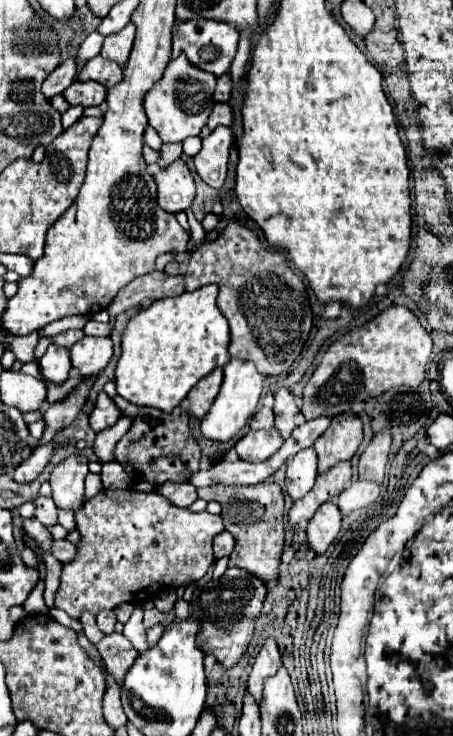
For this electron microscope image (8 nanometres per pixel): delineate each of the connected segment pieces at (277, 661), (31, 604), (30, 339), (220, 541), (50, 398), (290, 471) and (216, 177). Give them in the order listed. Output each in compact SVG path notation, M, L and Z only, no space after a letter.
M267 638L255 656L255 662L247 680L249 692L255 696L257 702L261 702L263 698L263 680L267 676L273 676L279 666L281 666L281 654L279 654L277 642L275 638Z
M43 582L35 586L35 590L25 600L23 608L27 614L49 614L49 608L45 606L45 600L43 600Z
M3 330L3 334L5 334L7 340L11 342L11 350L13 350L13 354L17 356L17 360L21 360L21 362L31 362L31 360L35 360L35 358L33 358L33 350L35 350L37 340L39 340L39 334L37 334L37 332L31 332L29 336L13 336L13 334L9 334L7 330Z
M221 532L213 538L213 552L215 552L215 558L223 558L223 556L229 556L233 552L233 546L235 546L235 540L229 532Z
M73 368L73 370L71 370L71 378L69 378L63 386L57 386L57 388L55 388L55 384L49 384L49 386L47 386L47 390L49 390L49 392L47 392L47 402L49 402L49 404L57 404L57 402L67 400L67 396L69 396L81 382L83 382L83 376Z
M313 448L301 450L293 460L287 464L287 494L297 500L303 498L315 484L317 478L317 454Z
M217 126L213 134L203 138L203 148L195 156L195 170L205 184L213 188L223 186L231 144L233 144L233 134L227 126Z

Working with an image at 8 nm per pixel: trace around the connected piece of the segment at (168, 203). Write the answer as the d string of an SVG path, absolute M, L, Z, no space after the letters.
M175 160L169 168L155 174L159 186L159 206L171 214L183 212L191 206L195 196L195 182L183 160Z

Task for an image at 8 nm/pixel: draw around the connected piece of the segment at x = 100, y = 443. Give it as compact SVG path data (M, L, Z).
M121 416L111 428L107 428L107 430L97 434L95 444L93 444L93 452L97 454L99 462L105 464L105 462L113 462L115 460L113 448L119 442L119 438L129 430L129 424L131 424L131 420L127 416Z

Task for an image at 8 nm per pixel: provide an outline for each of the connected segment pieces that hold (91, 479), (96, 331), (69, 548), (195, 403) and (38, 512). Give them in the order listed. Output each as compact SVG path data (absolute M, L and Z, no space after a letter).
M87 474L85 478L85 500L91 500L99 490L103 490L103 484L101 484L101 476L97 474Z
M89 320L83 328L85 334L89 336L109 336L109 324L101 324L101 322L95 322L95 320Z
M53 540L53 556L57 556L59 562L69 562L75 556L75 544L69 540Z
M215 368L209 376L201 378L187 396L189 412L195 414L197 418L203 418L209 412L219 388L221 388L221 382L223 382L223 370L221 368Z
M37 496L35 498L35 518L45 524L45 526L53 526L57 524L57 506L53 504L51 496Z

